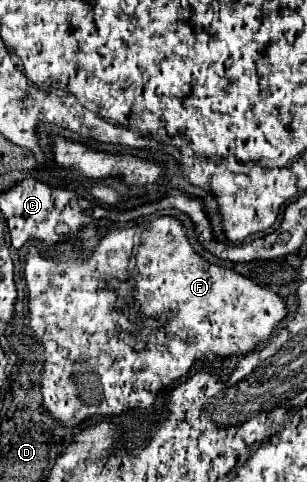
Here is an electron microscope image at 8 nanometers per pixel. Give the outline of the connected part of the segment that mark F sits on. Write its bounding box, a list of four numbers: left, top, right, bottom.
[26,217,288,425]

